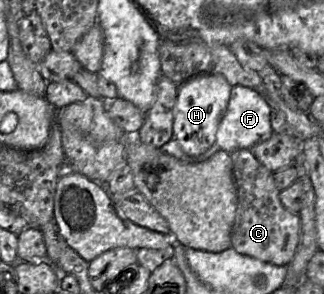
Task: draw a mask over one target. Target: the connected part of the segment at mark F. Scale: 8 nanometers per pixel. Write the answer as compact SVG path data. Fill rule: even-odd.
M234 86L230 92L230 98L226 111L219 123L214 144L199 156L189 156L185 154L178 142L171 139L159 148L162 152L187 163L198 163L207 160L219 151L232 153L239 149L251 149L256 144L269 139L273 130L270 123L271 108L263 97L248 87Z

